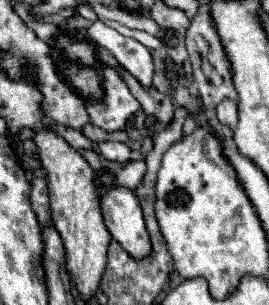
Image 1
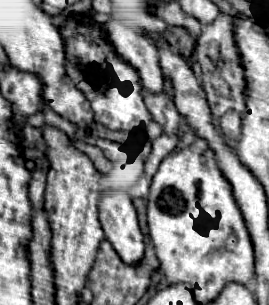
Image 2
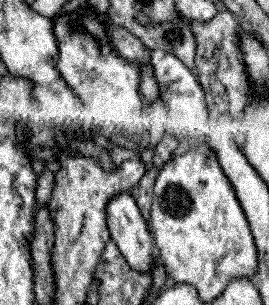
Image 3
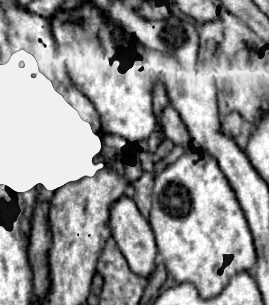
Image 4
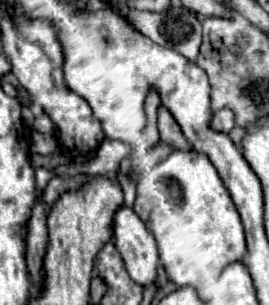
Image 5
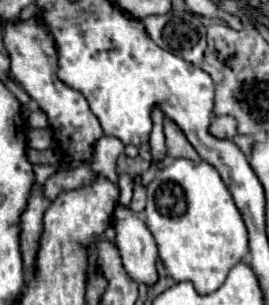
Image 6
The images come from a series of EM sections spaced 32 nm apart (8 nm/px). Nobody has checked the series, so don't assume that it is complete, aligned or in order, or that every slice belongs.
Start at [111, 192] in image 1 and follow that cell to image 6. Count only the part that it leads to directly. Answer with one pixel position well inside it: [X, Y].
[133, 239]

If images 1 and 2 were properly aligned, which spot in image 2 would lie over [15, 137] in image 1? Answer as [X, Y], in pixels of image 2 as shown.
[17, 124]

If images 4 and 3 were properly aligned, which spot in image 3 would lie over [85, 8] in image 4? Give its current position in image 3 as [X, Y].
[84, 8]

